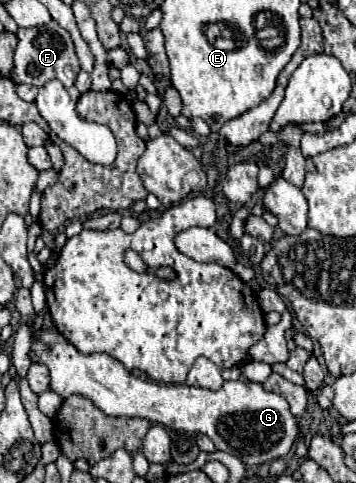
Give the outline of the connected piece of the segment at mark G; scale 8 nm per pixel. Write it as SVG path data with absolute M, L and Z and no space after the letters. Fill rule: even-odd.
M39 328L31 338L31 362L45 364L51 374L49 388L61 398L79 394L89 398L111 418L147 418L177 432L201 432L209 436L217 450L237 456L243 464L259 466L289 454L297 440L297 422L281 394L263 390L255 382L225 382L221 390L203 390L187 384L159 384L143 380L105 354L81 354L57 328Z

